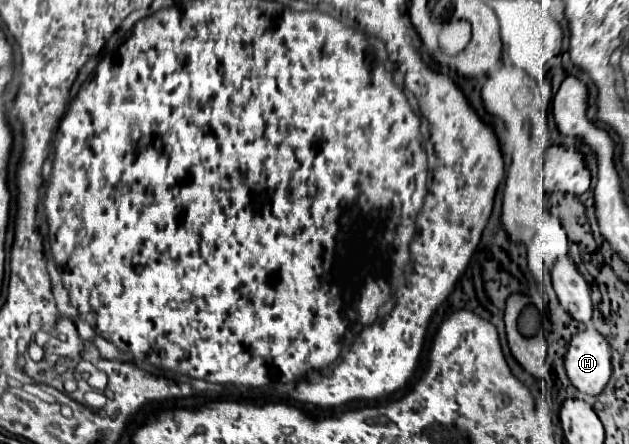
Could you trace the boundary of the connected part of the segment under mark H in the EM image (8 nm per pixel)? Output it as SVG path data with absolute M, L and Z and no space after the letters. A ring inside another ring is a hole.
M591 325L571 339L565 355L565 371L571 385L581 393L603 393L611 377L611 347Z

